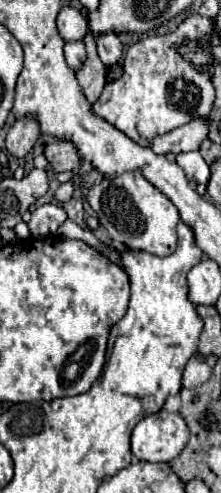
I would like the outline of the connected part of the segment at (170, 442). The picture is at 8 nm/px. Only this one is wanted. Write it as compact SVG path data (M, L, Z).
M158 411L146 415L132 431L134 457L148 463L168 463L188 445L190 433L178 413Z

